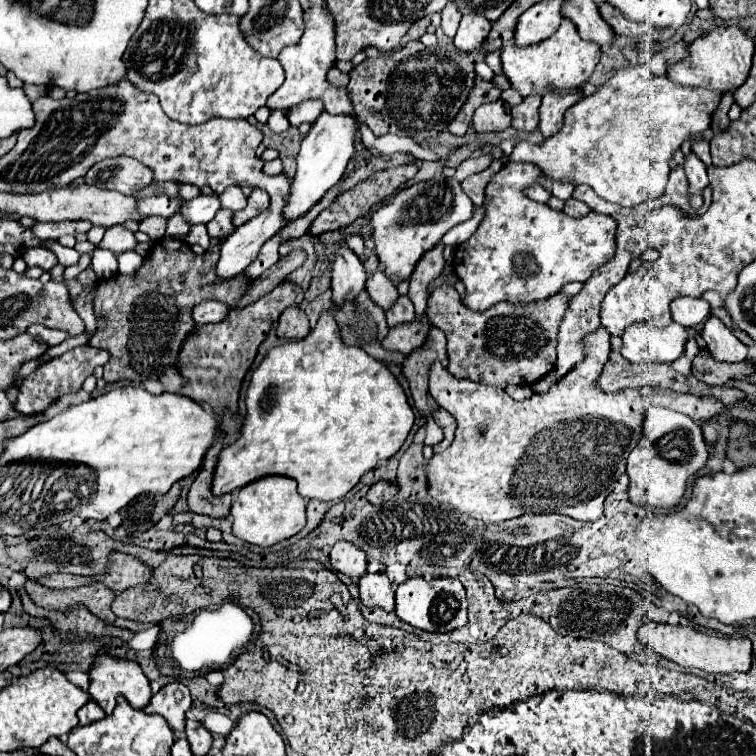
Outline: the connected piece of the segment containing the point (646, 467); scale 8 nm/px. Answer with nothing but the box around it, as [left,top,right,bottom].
[626,406,708,508]

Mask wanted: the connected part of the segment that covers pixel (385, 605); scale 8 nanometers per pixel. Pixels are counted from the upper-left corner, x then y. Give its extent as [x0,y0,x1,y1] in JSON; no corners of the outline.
[358,574,394,612]

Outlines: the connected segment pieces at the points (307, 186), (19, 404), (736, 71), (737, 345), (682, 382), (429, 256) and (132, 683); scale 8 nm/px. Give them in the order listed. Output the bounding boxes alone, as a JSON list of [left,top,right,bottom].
[[284,112,356,222],[14,346,108,416],[668,24,754,92],[702,316,748,362],[598,352,688,394],[408,244,444,318],[90,652,152,716]]

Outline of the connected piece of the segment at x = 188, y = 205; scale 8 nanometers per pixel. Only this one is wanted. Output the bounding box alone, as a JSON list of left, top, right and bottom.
[180,196,220,224]

